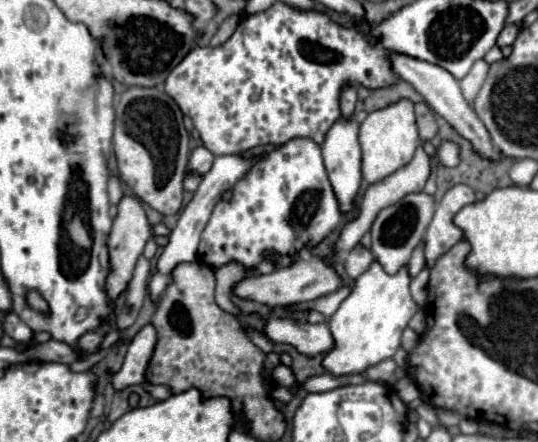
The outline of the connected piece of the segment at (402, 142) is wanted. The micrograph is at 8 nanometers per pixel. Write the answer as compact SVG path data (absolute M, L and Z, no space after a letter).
M400 100L388 108L370 112L360 126L360 146L362 146L362 178L366 184L376 184L390 176L392 172L404 168L412 160L418 148L418 128L414 120L414 104L410 100Z

